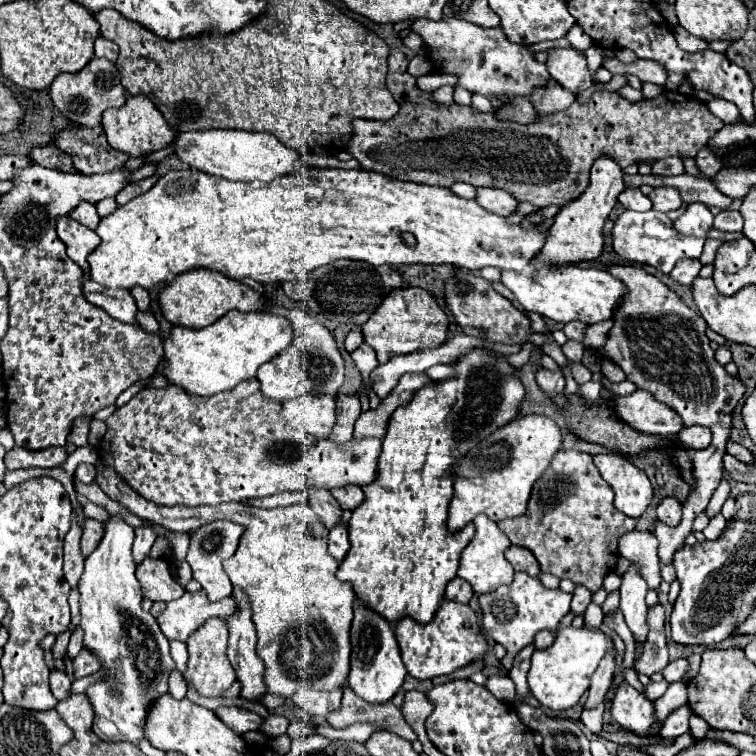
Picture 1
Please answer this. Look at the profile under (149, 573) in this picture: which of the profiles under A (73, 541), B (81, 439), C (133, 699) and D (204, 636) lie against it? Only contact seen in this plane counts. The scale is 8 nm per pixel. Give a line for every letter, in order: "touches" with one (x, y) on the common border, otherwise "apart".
A: apart
B: apart
C: touches (139, 582)
D: apart

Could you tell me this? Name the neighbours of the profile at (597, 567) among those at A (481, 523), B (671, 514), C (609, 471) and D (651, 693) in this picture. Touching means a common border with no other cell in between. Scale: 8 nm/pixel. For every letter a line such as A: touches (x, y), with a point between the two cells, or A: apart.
A: touches (504, 533)
B: apart
C: touches (611, 489)
D: apart

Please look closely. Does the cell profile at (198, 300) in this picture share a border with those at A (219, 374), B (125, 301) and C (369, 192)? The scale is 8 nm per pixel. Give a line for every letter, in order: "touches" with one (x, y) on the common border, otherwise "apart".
A: touches (217, 319)
B: apart
C: touches (204, 267)

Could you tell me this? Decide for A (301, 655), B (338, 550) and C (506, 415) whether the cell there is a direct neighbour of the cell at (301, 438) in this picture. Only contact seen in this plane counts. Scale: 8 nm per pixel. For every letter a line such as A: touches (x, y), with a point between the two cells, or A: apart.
A: touches (156, 503)
B: apart
C: touches (377, 466)

